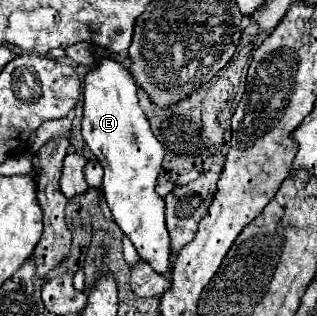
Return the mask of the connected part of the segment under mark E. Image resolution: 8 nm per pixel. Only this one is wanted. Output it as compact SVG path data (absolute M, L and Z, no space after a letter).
M92 43L96 67L84 77L82 137L104 167L102 189L114 221L130 237L140 257L158 273L168 273L170 237L164 223L164 199L154 191L160 173L164 147L154 137L150 123L138 103L138 91L128 69L116 59L102 55Z

